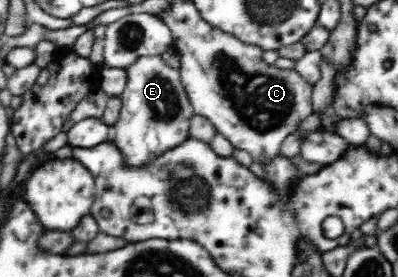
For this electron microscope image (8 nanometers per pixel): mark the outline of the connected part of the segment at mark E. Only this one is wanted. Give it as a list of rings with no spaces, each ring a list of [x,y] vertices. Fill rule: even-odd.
[[[140,55],[132,65],[124,67],[124,73],[127,83],[119,95],[122,107],[118,121],[113,125],[116,133],[113,142],[121,149],[125,163],[138,167],[189,137],[193,107],[182,84],[179,68],[170,67],[161,55]]]

